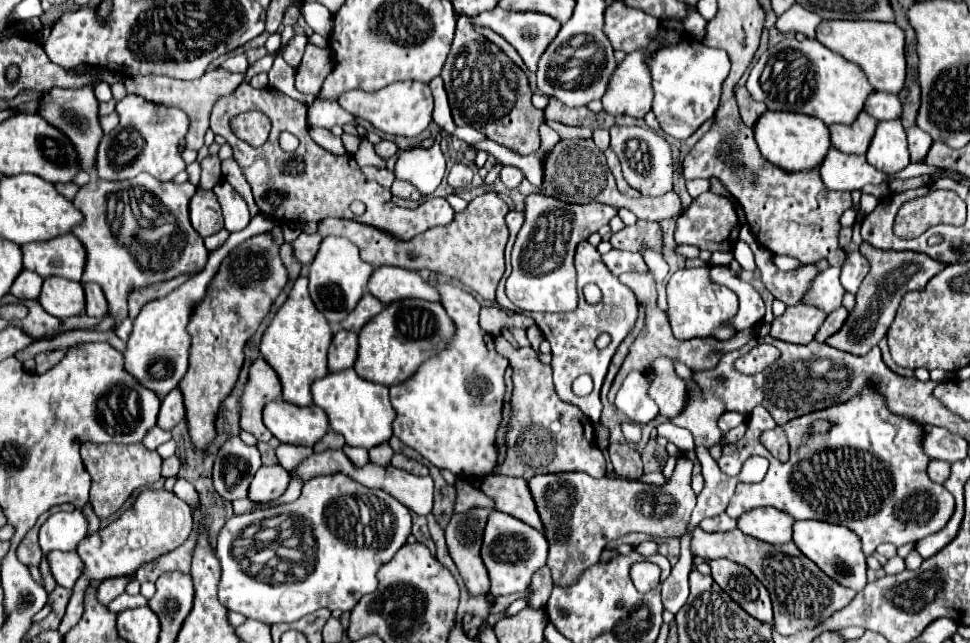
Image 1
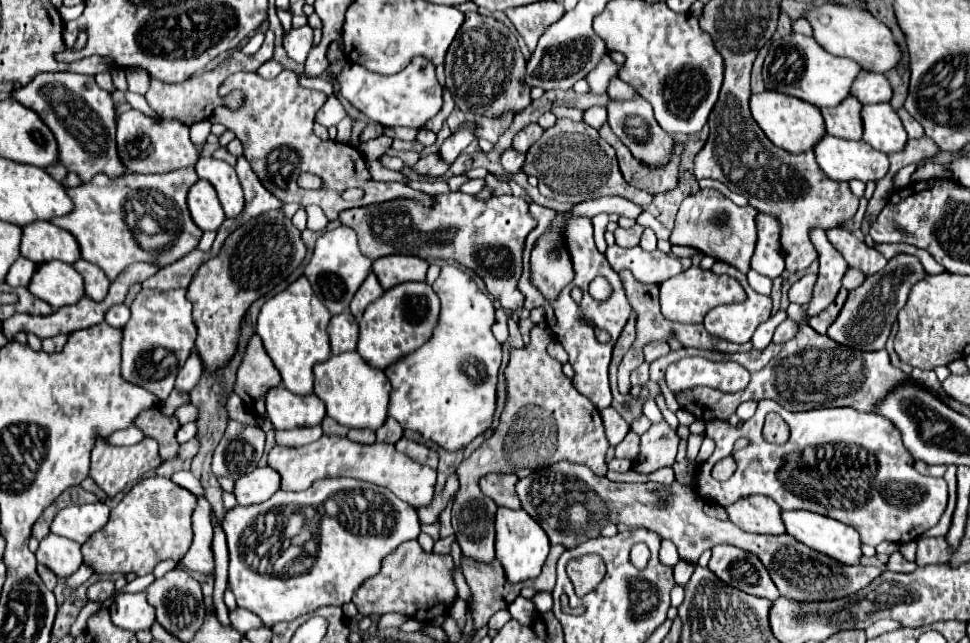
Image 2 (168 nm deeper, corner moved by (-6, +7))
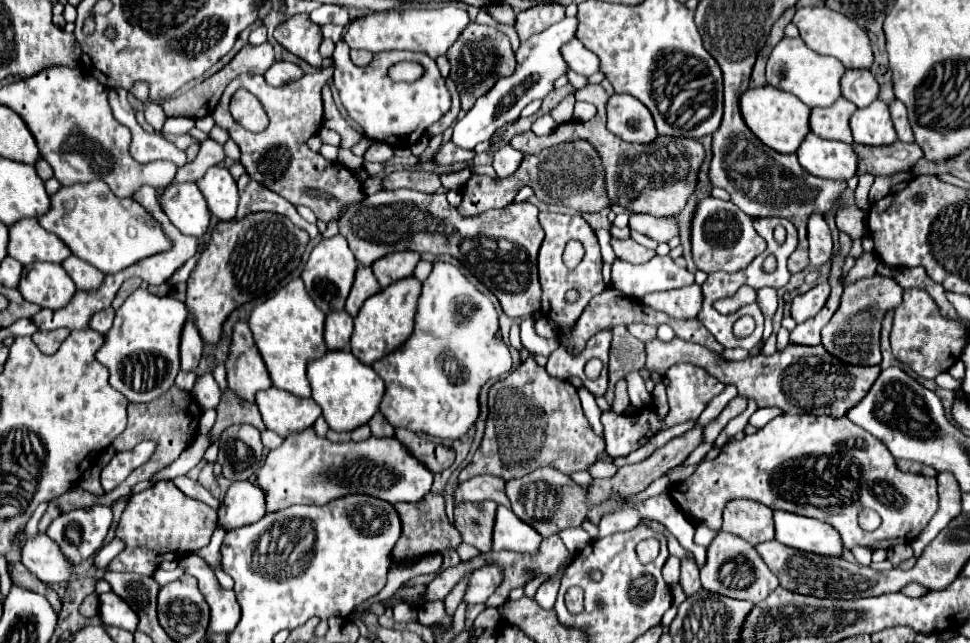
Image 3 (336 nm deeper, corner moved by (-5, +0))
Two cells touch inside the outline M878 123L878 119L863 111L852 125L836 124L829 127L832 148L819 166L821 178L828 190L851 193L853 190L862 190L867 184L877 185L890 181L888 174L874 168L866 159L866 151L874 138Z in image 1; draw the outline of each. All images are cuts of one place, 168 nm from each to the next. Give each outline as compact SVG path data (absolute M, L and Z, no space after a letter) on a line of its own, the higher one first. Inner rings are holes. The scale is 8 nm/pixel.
M863 111L852 125L831 125L829 129L832 147L840 152L866 155L878 123L878 119Z
M832 147L819 166L822 180L828 190L862 190L867 184L889 182L889 175L868 163L866 155L840 152Z

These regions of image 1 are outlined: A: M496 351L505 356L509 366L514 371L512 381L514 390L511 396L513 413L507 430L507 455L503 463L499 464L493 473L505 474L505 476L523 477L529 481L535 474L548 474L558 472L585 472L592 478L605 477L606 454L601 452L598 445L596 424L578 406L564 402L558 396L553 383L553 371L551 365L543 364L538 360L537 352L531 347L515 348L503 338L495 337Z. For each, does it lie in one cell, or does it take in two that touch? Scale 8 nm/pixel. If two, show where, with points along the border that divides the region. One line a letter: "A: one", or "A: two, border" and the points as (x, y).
A: one

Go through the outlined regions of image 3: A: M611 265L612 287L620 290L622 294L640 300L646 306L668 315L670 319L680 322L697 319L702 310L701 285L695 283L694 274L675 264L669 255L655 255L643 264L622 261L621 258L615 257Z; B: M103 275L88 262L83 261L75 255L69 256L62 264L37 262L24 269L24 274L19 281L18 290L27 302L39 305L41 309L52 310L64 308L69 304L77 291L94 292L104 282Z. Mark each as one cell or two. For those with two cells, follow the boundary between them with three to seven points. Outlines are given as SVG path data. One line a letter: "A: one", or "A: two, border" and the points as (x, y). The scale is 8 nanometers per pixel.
A: two, border (694, 283), (678, 288), (645, 293), (640, 299)
B: two, border (61, 264), (70, 277), (77, 290)

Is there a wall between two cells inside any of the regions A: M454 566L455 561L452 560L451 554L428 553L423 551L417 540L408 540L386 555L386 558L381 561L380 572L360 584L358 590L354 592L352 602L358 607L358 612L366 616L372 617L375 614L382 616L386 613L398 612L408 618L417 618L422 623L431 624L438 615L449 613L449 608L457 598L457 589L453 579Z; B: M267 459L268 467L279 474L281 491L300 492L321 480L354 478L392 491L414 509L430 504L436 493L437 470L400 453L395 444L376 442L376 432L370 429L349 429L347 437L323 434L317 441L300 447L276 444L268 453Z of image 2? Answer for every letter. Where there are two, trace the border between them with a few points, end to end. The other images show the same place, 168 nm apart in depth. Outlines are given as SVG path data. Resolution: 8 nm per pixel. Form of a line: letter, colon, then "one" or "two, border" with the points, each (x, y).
A: one
B: two, border (346, 438), (362, 443), (375, 442)

